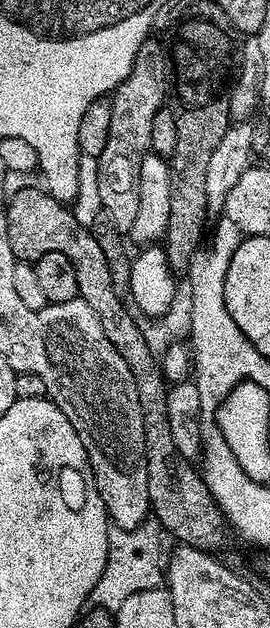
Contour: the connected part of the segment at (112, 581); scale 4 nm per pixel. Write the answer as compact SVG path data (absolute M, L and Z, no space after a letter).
M149 518L136 530L109 527L107 564L103 576L92 590L92 598L98 600L112 593L113 605L120 605L136 592L146 591L161 585L164 580L164 555L162 556L162 531L160 524Z

